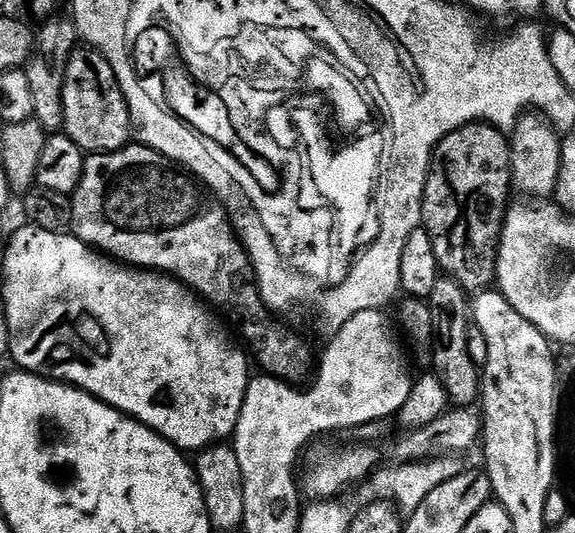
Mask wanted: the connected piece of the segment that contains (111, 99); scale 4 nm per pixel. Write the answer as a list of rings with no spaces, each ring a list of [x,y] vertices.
[[[90,45],[80,46],[74,50],[68,61],[69,81],[63,89],[63,111],[61,123],[64,123],[65,134],[78,145],[84,153],[91,151],[119,151],[131,139],[133,131],[133,111],[127,108],[128,96],[123,93],[123,85],[118,75],[115,74],[111,62],[107,60],[102,51],[95,50]]]

